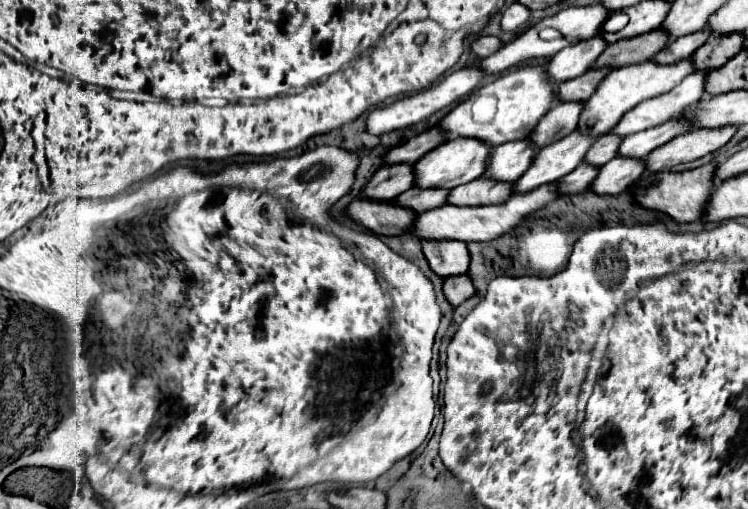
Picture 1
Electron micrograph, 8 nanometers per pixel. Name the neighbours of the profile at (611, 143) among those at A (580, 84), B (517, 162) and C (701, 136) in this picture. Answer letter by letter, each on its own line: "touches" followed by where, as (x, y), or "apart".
A: apart
B: apart
C: apart

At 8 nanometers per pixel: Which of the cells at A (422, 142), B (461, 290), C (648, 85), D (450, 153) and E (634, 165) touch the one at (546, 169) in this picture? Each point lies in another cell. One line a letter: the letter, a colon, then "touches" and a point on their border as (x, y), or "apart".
A: apart
B: apart
C: touches (586, 133)
D: apart
E: apart

